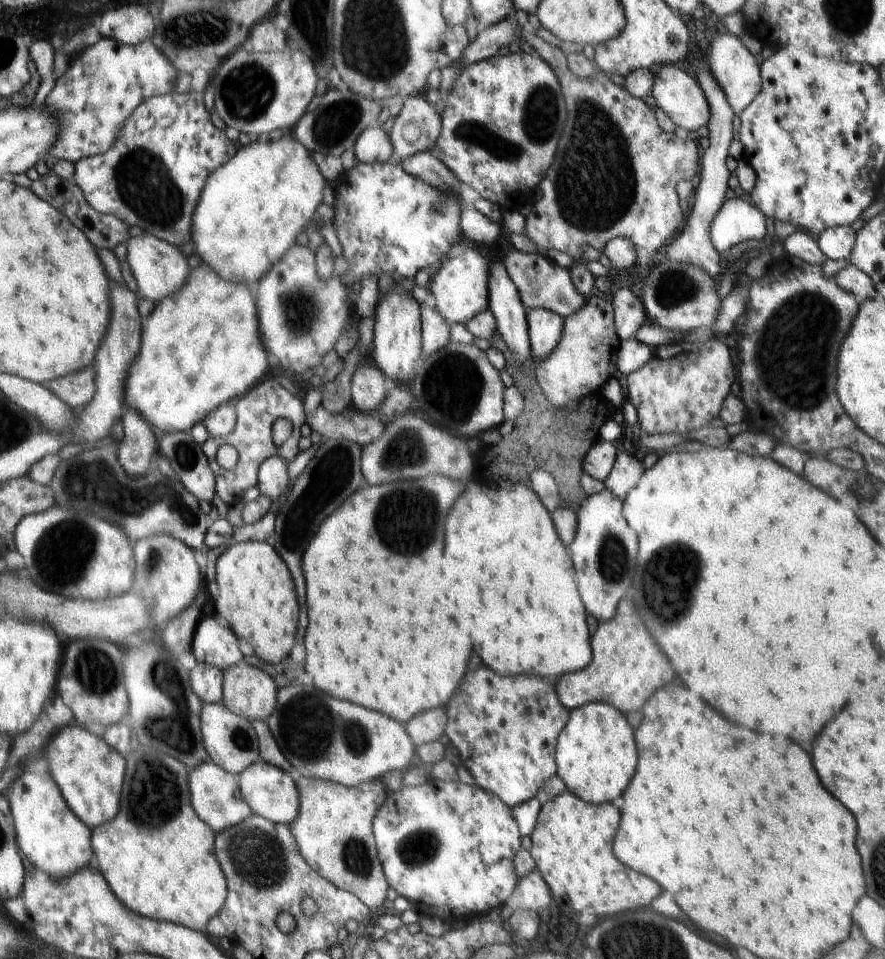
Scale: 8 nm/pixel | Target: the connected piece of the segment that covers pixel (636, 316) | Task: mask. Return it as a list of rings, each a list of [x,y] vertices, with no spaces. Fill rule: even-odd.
[[[628,288],[617,290],[613,299],[613,313],[616,332],[624,338],[634,339],[638,329],[648,323],[641,299]]]

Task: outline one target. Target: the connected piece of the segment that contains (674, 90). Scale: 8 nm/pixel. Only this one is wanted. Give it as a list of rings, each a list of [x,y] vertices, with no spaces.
[[[671,64],[656,67],[651,95],[657,104],[657,108],[662,110],[676,126],[688,130],[691,135],[695,135],[698,128],[707,126],[710,111],[704,91],[694,78],[691,78],[686,72],[680,70],[680,68],[676,68],[676,66]]]

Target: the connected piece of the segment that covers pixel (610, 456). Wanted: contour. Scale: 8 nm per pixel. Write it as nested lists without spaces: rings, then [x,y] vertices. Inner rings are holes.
[[[604,439],[596,441],[583,456],[581,462],[583,472],[596,480],[605,482],[617,459],[617,452],[614,443]]]

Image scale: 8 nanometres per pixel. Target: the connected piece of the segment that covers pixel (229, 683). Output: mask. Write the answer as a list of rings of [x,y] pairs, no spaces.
[[[244,660],[223,671],[223,705],[249,721],[265,721],[272,714],[277,690],[270,675]]]

